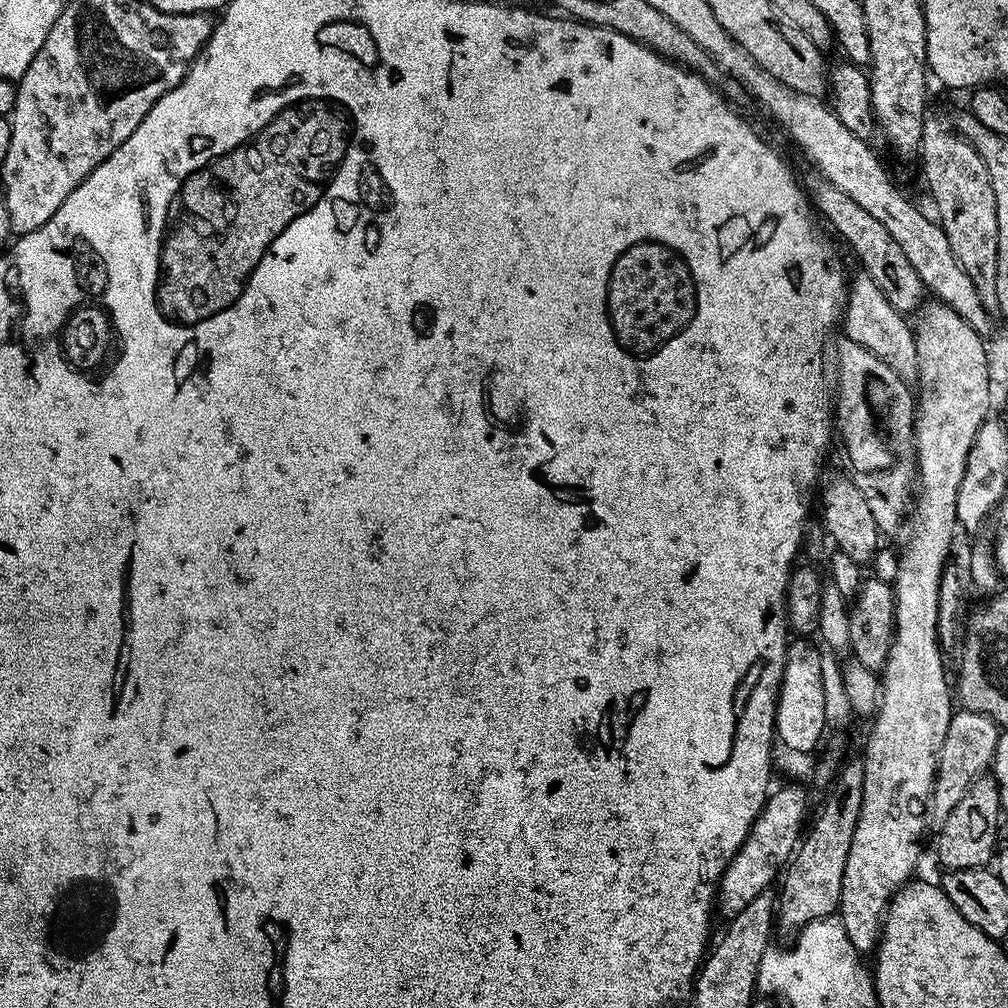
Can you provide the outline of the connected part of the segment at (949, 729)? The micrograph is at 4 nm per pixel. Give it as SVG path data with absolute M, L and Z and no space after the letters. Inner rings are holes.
M953 711L950 726L946 726L946 738L940 747L940 756L936 760L936 784L930 797L930 816L936 822L942 822L958 806L958 801L966 795L966 790L980 776L985 775L992 763L998 738L1002 728L986 714Z

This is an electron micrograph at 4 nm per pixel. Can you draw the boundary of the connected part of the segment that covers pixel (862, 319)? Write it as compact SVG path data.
M857 274L851 277L846 288L846 299L842 309L843 335L847 339L858 342L858 346L866 346L870 354L882 358L894 374L898 374L904 380L915 381L918 374L918 350L916 349L916 333L913 325L906 321L905 313L894 310L890 302L886 302L886 294L874 286L874 282L868 276Z

